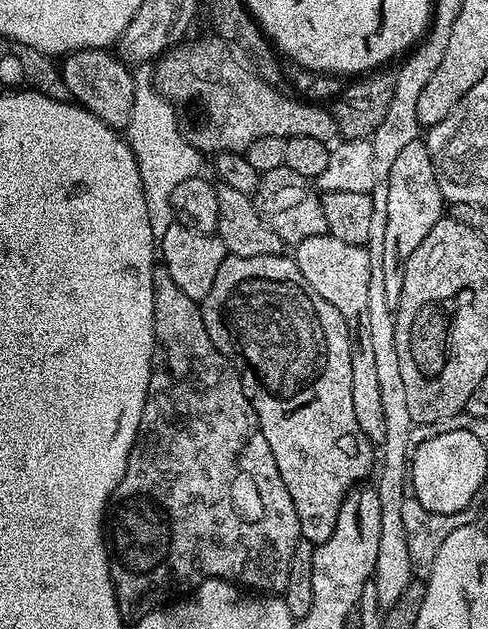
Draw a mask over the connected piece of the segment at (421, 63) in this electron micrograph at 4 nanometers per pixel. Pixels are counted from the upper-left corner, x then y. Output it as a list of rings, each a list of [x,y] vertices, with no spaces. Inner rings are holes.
[[[431,19],[423,37],[414,45],[412,51],[401,61],[399,68],[396,68],[395,76],[396,89],[393,91],[391,105],[388,106],[388,112],[384,116],[383,122],[374,131],[370,140],[372,154],[376,162],[376,186],[371,190],[372,198],[372,230],[368,233],[370,243],[368,251],[370,254],[370,277],[368,278],[368,334],[372,338],[372,354],[376,354],[376,366],[380,374],[380,398],[384,402],[384,442],[380,446],[380,463],[376,468],[376,487],[378,497],[380,498],[380,539],[378,541],[378,557],[374,575],[372,577],[372,591],[377,594],[377,604],[382,612],[391,609],[396,604],[400,595],[404,594],[411,581],[414,579],[414,565],[411,562],[411,554],[408,553],[407,534],[404,531],[404,486],[406,485],[406,464],[408,462],[408,442],[412,430],[416,426],[412,414],[408,414],[408,402],[404,398],[404,382],[400,379],[400,358],[396,358],[396,330],[394,329],[395,313],[392,311],[392,305],[388,302],[388,293],[384,291],[384,225],[388,222],[388,170],[392,170],[392,162],[408,146],[408,142],[419,137],[422,125],[419,118],[416,117],[417,99],[424,90],[425,83],[432,79],[432,73],[440,66],[440,61],[444,59],[444,50],[448,46],[448,37],[452,28],[448,28],[450,22],[444,20]]]

